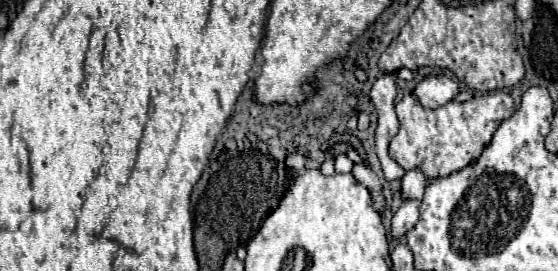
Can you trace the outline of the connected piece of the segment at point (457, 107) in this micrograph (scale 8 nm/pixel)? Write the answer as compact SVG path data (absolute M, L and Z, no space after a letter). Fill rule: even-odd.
M496 90L484 96L474 96L464 104L448 102L432 110L424 108L414 94L408 94L396 104L396 114L400 130L390 140L390 158L394 158L404 170L420 168L428 178L436 178L448 176L476 162L498 126L514 114L514 100L508 92Z

